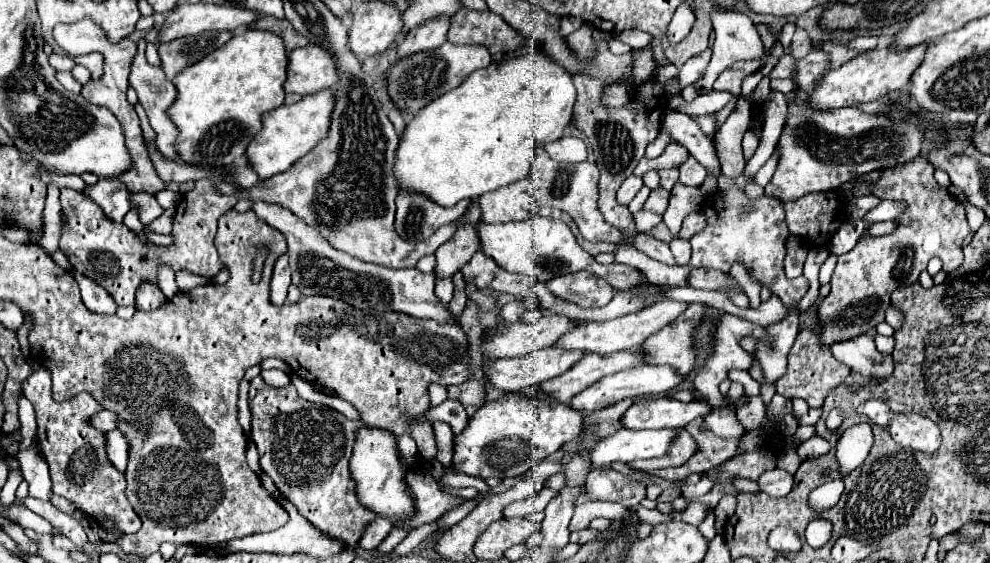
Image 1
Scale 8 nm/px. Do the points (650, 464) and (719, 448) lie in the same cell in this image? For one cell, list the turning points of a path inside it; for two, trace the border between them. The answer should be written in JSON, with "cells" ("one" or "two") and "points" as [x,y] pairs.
{"cells":"two","points":[[650,474],[653,471],[685,465],[691,457],[697,454],[698,445],[693,436],[684,428]]}

